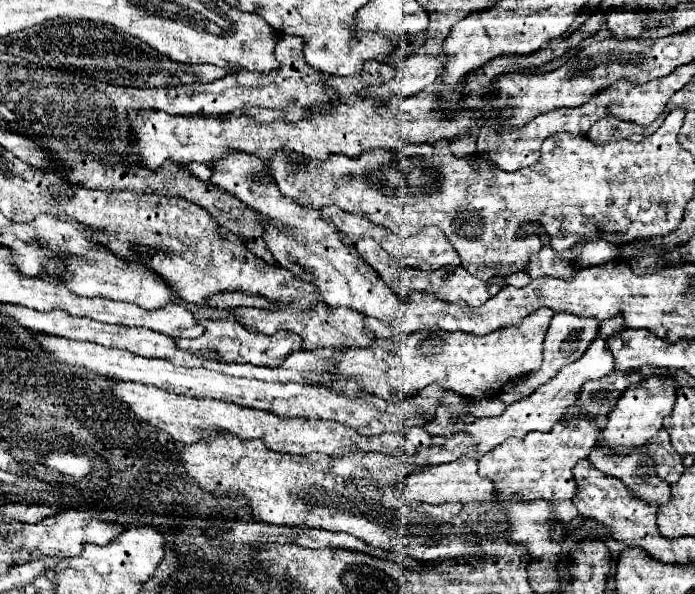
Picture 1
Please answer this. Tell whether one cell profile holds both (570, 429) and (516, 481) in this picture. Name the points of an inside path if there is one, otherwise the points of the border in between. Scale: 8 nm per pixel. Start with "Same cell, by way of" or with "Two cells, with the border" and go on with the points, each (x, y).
Same cell, by way of (528, 465), (524, 474)

